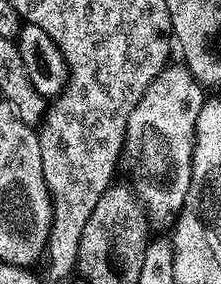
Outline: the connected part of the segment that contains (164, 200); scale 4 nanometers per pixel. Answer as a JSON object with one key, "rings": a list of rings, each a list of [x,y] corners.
{"rings":[[[168,63],[166,68],[161,69],[157,78],[149,82],[145,94],[133,106],[129,114],[129,122],[123,139],[123,152],[119,156],[118,171],[127,175],[130,191],[134,199],[141,205],[145,213],[146,223],[150,231],[163,232],[172,227],[175,217],[179,215],[181,206],[185,202],[185,194],[189,188],[191,177],[191,147],[195,144],[195,119],[203,109],[205,93],[199,85],[199,80],[183,64]]]}

